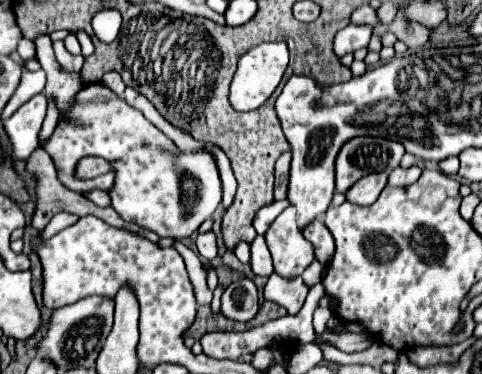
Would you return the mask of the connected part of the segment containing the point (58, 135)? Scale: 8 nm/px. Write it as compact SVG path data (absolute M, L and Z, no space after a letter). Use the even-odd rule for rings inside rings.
M90 83L86 85L70 105L72 111L64 113L62 119L58 121L54 133L44 141L44 151L50 155L54 161L54 167L58 171L58 179L64 187L78 191L78 193L88 193L94 189L110 191L114 187L116 173L110 171L106 175L100 175L92 181L80 183L74 177L74 165L80 157L84 155L98 155L108 161L118 161L128 155L128 151L136 145L148 145L148 147L158 147L162 151L170 151L178 155L178 147L174 145L172 139L168 139L158 127L154 127L140 111L130 107L122 97L118 97L114 91L110 91L104 83ZM68 181L78 181L78 183L68 183Z

